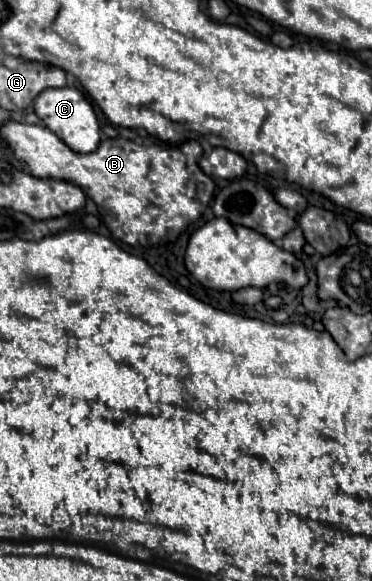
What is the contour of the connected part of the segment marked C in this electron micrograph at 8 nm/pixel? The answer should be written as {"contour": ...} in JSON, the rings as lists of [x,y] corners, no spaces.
{"contour":[[[47,88],[43,90],[37,98],[35,98],[35,114],[45,122],[45,126],[59,134],[59,138],[63,138],[63,142],[67,142],[67,146],[71,146],[71,150],[81,152],[81,154],[89,154],[91,150],[95,150],[95,146],[99,146],[101,142],[101,128],[95,116],[95,110],[91,106],[91,102],[83,96],[81,90],[77,88]]]}

